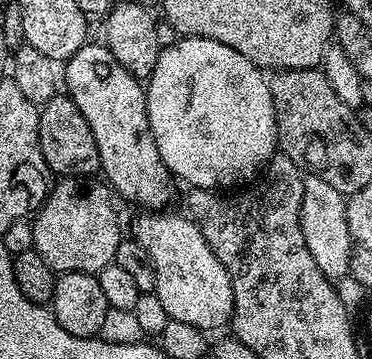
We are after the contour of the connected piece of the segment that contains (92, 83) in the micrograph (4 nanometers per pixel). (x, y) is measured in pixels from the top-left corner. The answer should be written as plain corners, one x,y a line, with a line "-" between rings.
88,42
84,44
73,58
65,62
65,92
76,103
78,110
85,116
89,129
93,132
93,139
97,142
99,167
101,176
109,185
116,197
124,196
131,204
140,204
143,210
163,210
171,200
171,182
173,175
170,169
163,164
162,158
150,132
149,118
146,112
147,94
144,85
121,62
113,58
107,49
106,43

